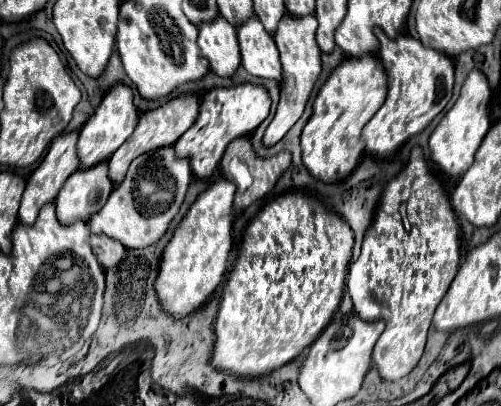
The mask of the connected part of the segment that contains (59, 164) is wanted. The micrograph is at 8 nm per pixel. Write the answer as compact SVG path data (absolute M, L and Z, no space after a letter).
M76 131L62 133L60 137L56 137L56 141L52 141L52 145L50 145L48 153L44 155L42 163L36 167L36 171L28 179L28 185L26 185L26 191L22 195L22 203L20 203L20 213L18 213L20 223L32 225L38 217L40 207L46 205L46 203L52 203L58 197L58 191L64 185L64 181L78 169L80 161L78 161L78 155L76 155L76 141L78 141Z

